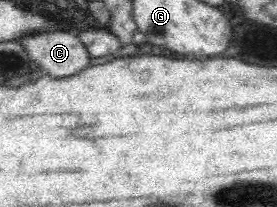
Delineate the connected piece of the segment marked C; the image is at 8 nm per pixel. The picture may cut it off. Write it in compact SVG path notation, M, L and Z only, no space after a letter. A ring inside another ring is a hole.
M47 30L46 32L33 32L32 34L16 40L25 49L30 61L39 67L44 73L54 79L76 75L89 65L90 56L86 46L78 40L75 32L64 30Z

